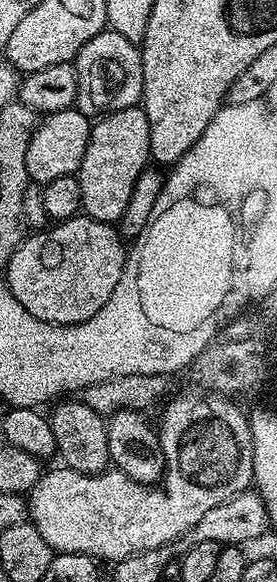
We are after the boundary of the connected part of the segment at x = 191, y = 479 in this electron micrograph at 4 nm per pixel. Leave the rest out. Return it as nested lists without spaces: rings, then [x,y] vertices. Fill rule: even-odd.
[[[218,394],[202,395],[183,396],[163,412],[163,425],[157,428],[159,446],[165,457],[161,486],[138,484],[118,470],[86,476],[72,468],[58,466],[52,472],[44,471],[40,475],[26,497],[27,511],[29,523],[45,542],[49,542],[52,553],[68,552],[89,556],[99,562],[118,562],[139,552],[165,548],[174,545],[174,540],[186,537],[209,510],[252,487],[255,475],[248,413],[243,413],[234,399]]]

